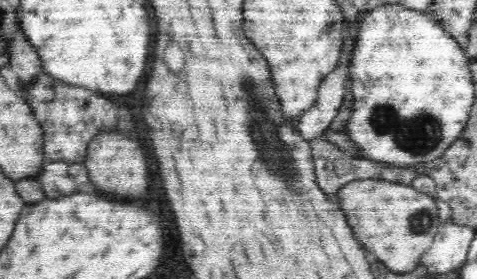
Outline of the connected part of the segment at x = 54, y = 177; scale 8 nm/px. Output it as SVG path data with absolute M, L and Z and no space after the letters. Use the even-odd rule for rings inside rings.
M45 160L37 180L49 199L57 199L79 191L85 183L89 183L90 177L84 164Z

